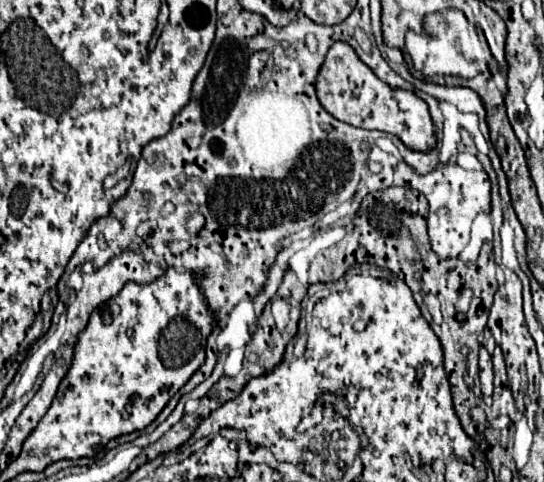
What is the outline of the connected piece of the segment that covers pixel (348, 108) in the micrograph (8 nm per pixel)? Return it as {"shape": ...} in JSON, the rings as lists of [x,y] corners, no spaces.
{"shape":[[[338,41],[330,47],[326,61],[318,73],[316,91],[322,107],[344,123],[392,133],[412,151],[426,153],[436,147],[436,131],[432,127],[428,105],[414,91],[394,89],[378,79],[374,71],[358,59],[356,51],[348,43]]]}

